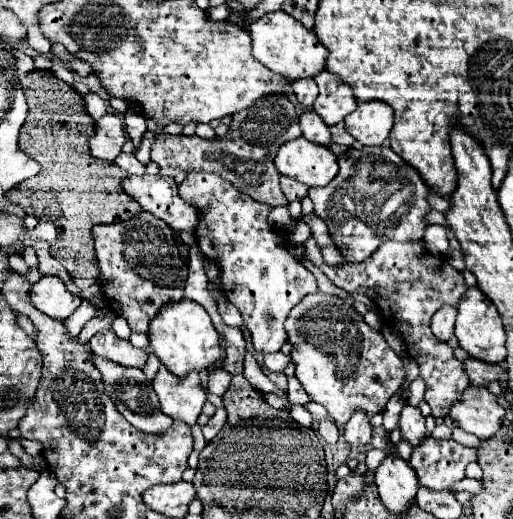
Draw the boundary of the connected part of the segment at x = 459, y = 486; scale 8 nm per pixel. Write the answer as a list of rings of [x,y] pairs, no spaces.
[[[464,478],[463,480],[455,483],[451,490],[452,492],[467,491],[471,494],[476,494],[483,489],[483,484],[479,480]]]

